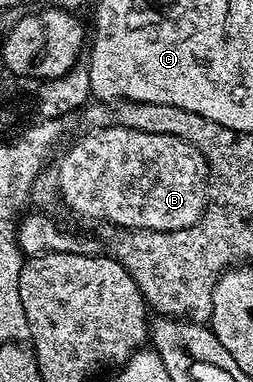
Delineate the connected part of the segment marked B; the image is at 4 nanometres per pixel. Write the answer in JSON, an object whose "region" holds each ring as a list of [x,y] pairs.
{"region":[[[106,125],[100,129],[93,129],[88,132],[65,156],[61,159],[61,164],[57,167],[57,187],[61,190],[61,199],[78,215],[81,219],[94,219],[97,223],[114,223],[126,232],[135,231],[175,231],[187,229],[200,222],[201,215],[205,211],[205,204],[209,194],[209,166],[205,164],[205,157],[199,153],[197,147],[192,147],[187,141],[183,141],[174,135],[164,135],[155,133],[151,129],[140,131],[137,127],[112,127]]]}

